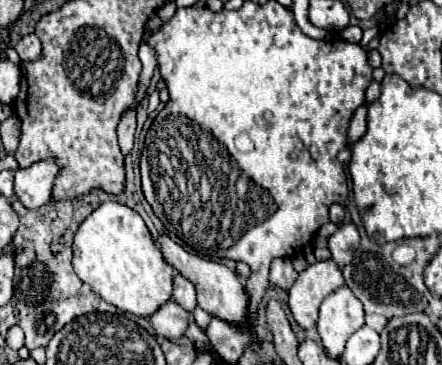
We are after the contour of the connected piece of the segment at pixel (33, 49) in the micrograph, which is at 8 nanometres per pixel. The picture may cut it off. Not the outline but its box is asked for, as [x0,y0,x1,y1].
[16,33,42,61]

